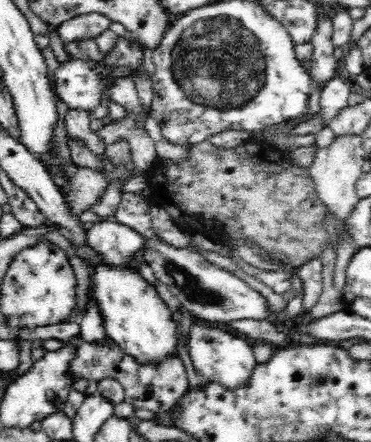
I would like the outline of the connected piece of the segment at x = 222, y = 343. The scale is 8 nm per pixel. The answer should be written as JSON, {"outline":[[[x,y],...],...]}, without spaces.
{"outline":[[[193,322],[189,328],[188,354],[198,374],[227,388],[239,388],[241,384],[245,384],[256,364],[252,346],[245,339],[221,329],[207,327],[203,325],[203,322],[200,325]]]}

